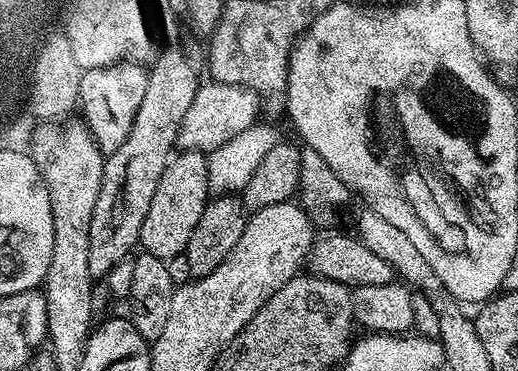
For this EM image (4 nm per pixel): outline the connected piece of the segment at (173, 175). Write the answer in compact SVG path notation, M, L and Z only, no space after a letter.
M181 151L180 157L168 164L158 186L150 208L142 222L139 247L145 253L157 256L165 262L176 256L183 256L190 242L190 234L194 234L194 226L198 226L198 218L202 218L202 210L208 204L208 157L202 152Z

